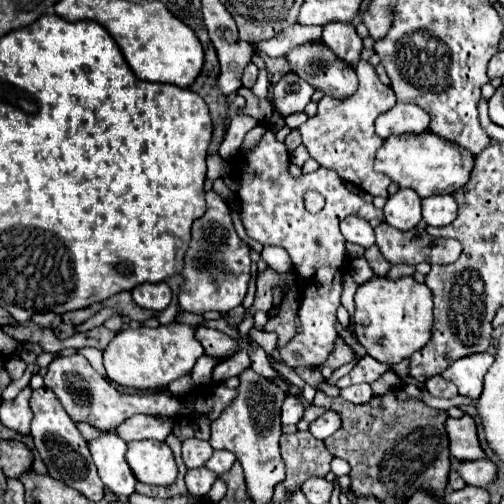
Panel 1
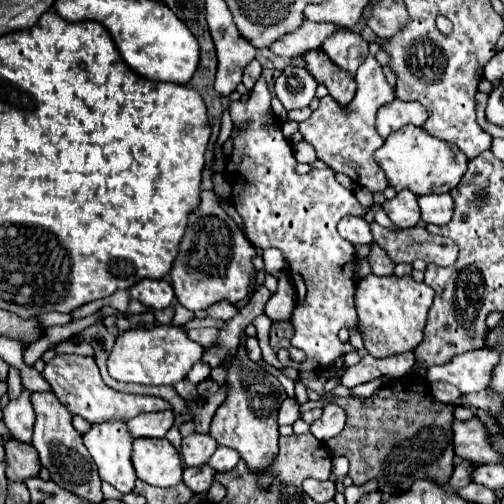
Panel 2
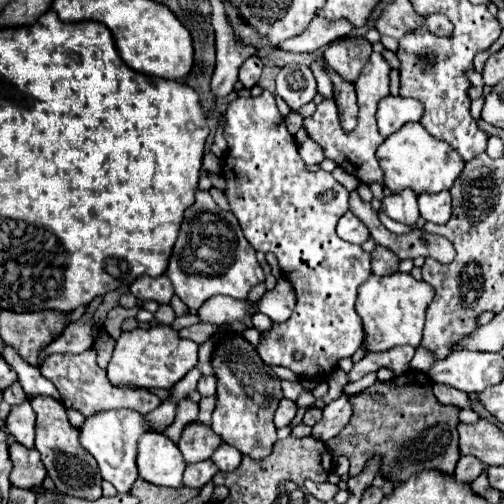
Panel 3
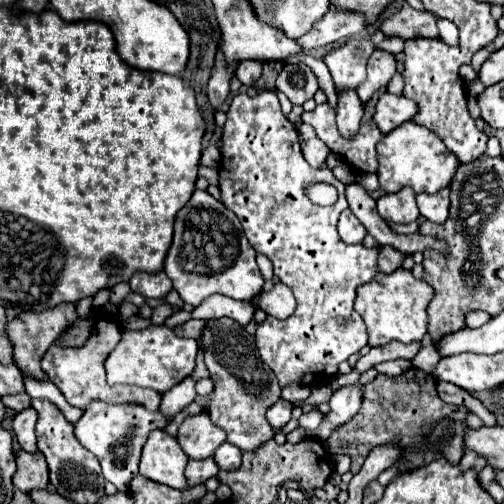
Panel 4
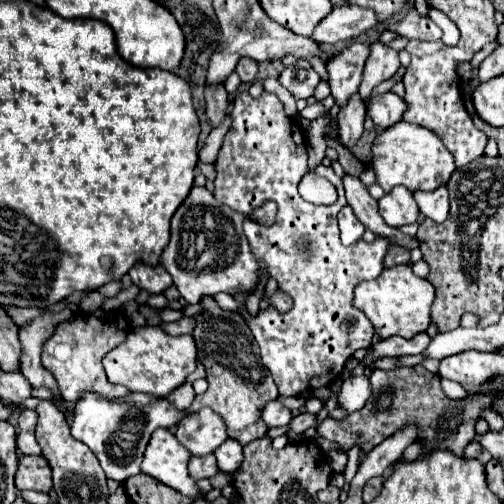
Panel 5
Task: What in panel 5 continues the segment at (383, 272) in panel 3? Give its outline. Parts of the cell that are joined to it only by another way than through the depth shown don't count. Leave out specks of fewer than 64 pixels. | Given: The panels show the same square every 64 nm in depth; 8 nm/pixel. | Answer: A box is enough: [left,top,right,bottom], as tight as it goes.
[384,244,410,268]

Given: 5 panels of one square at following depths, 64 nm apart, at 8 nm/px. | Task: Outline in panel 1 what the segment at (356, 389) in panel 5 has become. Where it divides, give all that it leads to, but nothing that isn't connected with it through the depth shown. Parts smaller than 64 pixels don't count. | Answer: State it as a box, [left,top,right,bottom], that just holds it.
[310,410,340,440]

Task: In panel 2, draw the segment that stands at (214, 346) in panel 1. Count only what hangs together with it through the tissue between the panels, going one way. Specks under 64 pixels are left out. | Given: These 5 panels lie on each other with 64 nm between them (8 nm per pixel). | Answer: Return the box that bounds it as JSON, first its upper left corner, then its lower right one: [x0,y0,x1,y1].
[188,328,218,348]

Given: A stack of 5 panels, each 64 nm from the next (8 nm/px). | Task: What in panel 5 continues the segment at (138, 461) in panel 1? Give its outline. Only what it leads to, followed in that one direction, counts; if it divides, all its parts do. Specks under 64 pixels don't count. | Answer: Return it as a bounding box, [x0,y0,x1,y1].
[142,428,198,498]

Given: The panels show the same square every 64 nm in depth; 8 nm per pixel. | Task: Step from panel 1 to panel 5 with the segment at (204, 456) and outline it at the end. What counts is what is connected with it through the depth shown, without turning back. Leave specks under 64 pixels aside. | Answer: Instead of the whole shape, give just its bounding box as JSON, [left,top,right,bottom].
[176,408,228,456]

